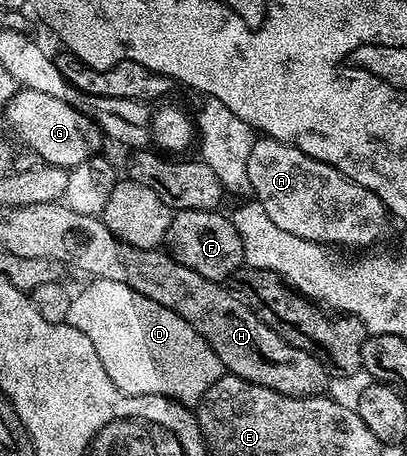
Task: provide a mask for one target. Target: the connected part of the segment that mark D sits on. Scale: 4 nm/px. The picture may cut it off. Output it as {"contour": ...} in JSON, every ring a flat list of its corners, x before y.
{"contour":[[92,279,81,291,76,291,71,300,71,309,67,312,70,326,79,328,83,336,95,344,95,352,99,352,99,360,103,360,103,368,107,368,107,376,111,376,111,384,128,394,147,396,158,394,173,398,177,402,196,404,219,380,223,367,219,356,210,348,209,342,187,320,183,320,175,312,163,308,163,304,155,304,155,300,147,300,147,296,139,296,127,284,118,284,115,280]]}

